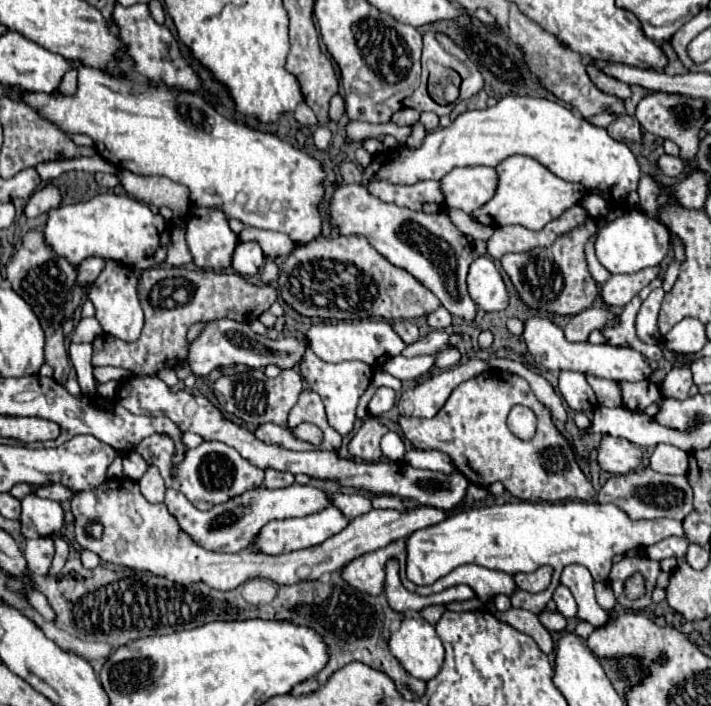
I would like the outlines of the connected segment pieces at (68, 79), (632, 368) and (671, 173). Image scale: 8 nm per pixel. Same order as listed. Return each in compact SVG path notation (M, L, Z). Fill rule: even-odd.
M67 60L69 70L65 72L63 80L61 80L61 92L63 94L73 94L73 90L77 90L77 68L73 60Z
M531 318L525 322L525 332L523 338L527 342L529 354L533 356L533 360L541 366L545 366L547 370L575 370L575 372L589 372L593 376L599 378L607 378L607 380L627 380L627 382L637 382L641 378L649 378L651 368L649 364L643 360L643 354L639 354L633 348L623 348L623 346L593 346L589 342L583 344L571 344L565 340L563 330L559 326L555 326L549 318Z
M663 154L659 160L657 160L657 166L661 168L661 172L669 178L679 178L683 174L683 162L677 158L677 156L667 156Z

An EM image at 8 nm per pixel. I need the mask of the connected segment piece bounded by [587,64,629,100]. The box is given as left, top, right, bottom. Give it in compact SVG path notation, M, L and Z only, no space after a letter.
M587 64L587 74L589 74L591 82L593 82L601 92L611 94L611 96L617 96L617 98L621 98L621 100L625 100L625 98L629 96L629 86L627 86L627 84L623 84L623 82L611 78L611 76L607 76L607 74L601 72L597 66Z

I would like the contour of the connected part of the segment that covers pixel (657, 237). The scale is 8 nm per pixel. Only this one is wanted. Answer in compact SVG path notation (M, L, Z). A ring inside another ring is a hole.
M631 210L623 216L617 216L611 222L605 222L597 230L595 238L595 254L597 260L611 274L633 274L647 266L657 266L669 252L669 230L659 222L643 214L641 210Z

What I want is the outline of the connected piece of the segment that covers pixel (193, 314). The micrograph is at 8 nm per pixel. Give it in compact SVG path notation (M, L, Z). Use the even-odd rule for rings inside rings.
M267 260L261 271L263 286L251 284L247 278L235 272L197 272L189 268L153 266L143 270L137 292L141 308L145 312L145 326L135 342L125 342L109 334L101 334L93 340L93 366L117 366L133 372L135 376L151 376L161 368L173 368L185 360L185 334L189 326L201 320L233 318L237 322L257 320L277 298L277 290L269 283L278 279L277 265Z

